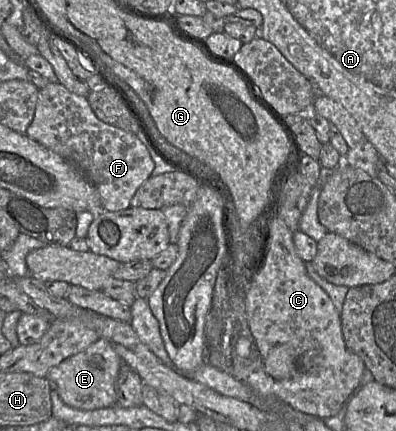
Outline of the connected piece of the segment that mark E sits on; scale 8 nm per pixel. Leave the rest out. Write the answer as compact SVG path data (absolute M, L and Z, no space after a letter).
M101 338L84 351L52 367L46 378L61 400L71 408L83 411L103 409L117 405L116 382L122 363L111 342Z

